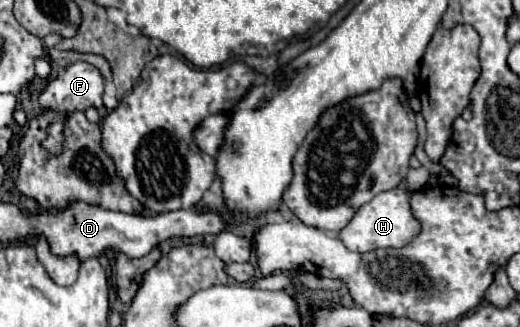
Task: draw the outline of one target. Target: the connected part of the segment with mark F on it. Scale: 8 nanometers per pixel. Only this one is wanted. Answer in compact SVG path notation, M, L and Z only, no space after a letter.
M76 61L64 67L50 83L44 81L44 89L38 97L42 111L48 111L48 93L54 105L66 113L86 111L88 107L96 107L98 111L104 109L104 77L86 61Z

